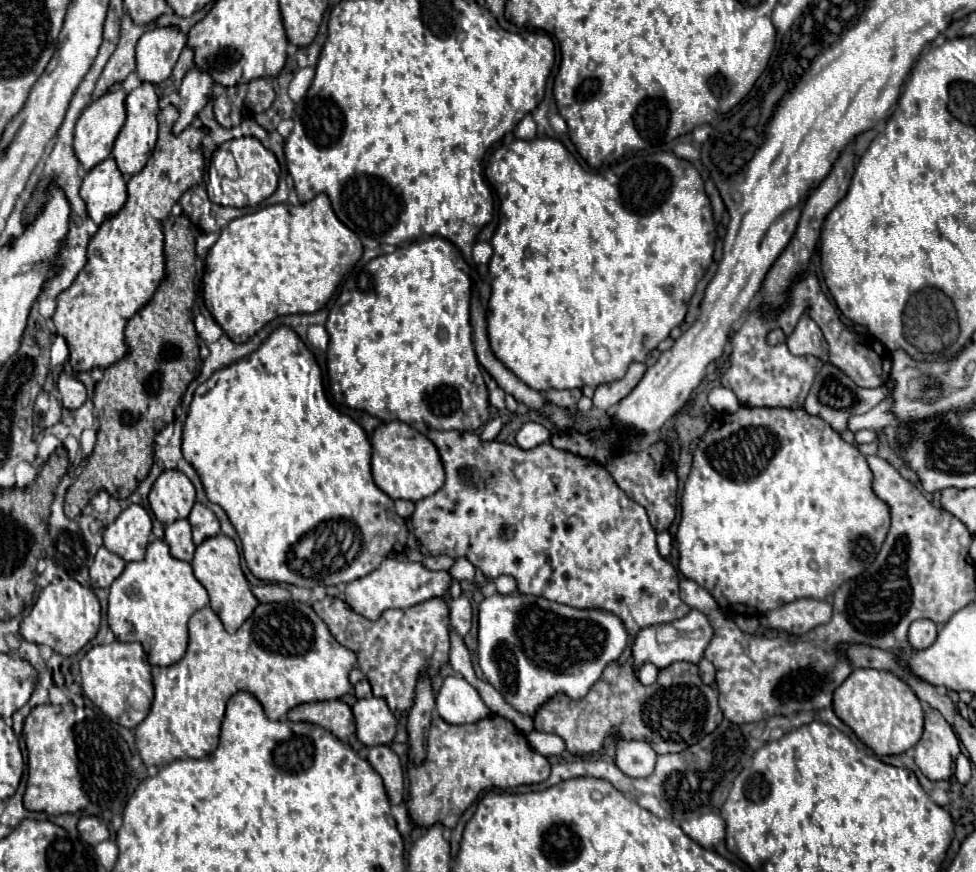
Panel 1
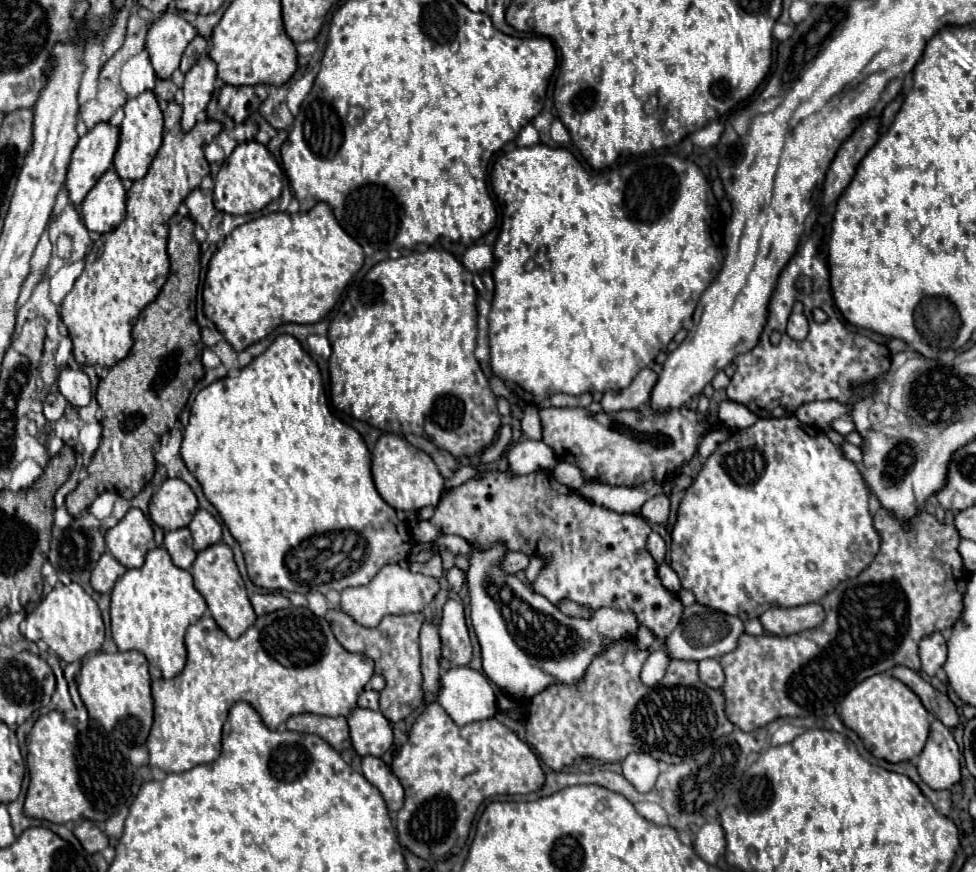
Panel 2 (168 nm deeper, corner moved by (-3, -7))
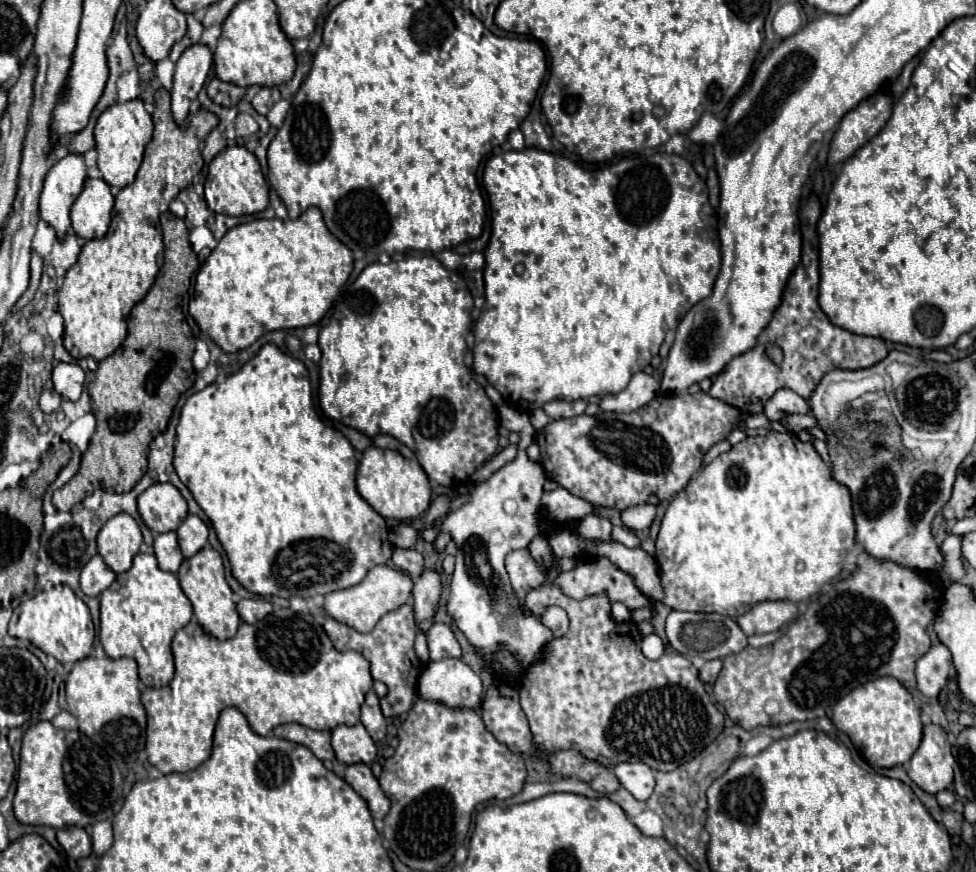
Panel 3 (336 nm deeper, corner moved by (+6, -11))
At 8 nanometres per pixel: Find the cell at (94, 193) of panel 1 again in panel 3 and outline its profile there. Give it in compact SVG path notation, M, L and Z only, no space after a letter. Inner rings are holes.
M102 178L86 180L82 194L76 198L70 210L74 232L84 240L106 236L112 220L112 208L114 196L110 186Z

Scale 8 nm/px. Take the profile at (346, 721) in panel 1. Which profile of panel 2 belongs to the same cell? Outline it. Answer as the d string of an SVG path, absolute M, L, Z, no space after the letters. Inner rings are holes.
M297 714L287 720L287 730L295 730L301 734L305 732L315 734L323 738L337 752L351 748L349 728L343 716L329 718L329 716L317 716L317 714Z

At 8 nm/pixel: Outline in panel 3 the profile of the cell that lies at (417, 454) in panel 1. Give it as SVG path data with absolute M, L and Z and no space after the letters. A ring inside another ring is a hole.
M370 446L364 450L364 456L358 464L356 474L358 494L382 516L394 518L400 522L414 520L426 512L432 498L432 488L426 472L418 464L418 460L408 460L400 452L382 450L378 446Z

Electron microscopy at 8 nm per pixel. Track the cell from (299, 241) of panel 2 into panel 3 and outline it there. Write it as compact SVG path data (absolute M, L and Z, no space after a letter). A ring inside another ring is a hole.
M308 208L296 220L252 220L230 228L202 264L196 274L194 296L190 299L188 312L200 330L226 354L238 352L254 344L264 332L318 324L340 297L339 292L342 292L352 272L352 262L352 250L328 232L318 208Z

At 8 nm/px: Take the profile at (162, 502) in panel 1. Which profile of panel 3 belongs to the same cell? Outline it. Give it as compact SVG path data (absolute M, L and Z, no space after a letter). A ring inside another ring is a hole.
M152 484L138 496L138 512L150 530L170 532L188 516L188 506L172 484Z

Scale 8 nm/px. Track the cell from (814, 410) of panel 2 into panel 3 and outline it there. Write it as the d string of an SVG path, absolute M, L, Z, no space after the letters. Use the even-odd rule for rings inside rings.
M778 390L764 406L764 414L770 422L780 422L788 414L810 414L810 406L792 390Z

